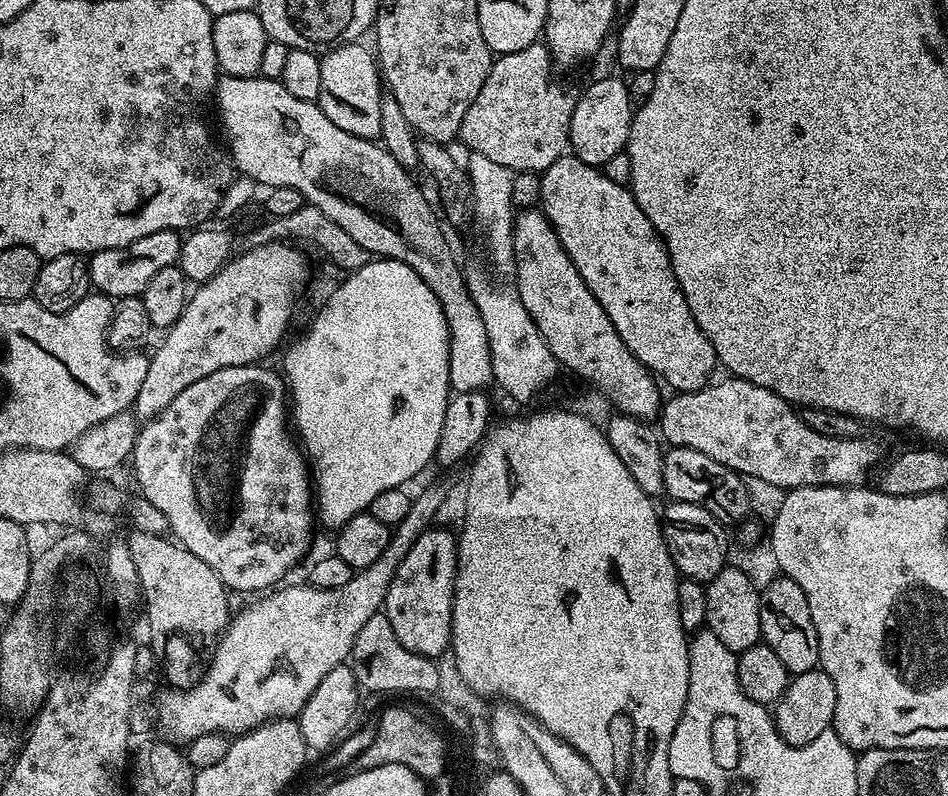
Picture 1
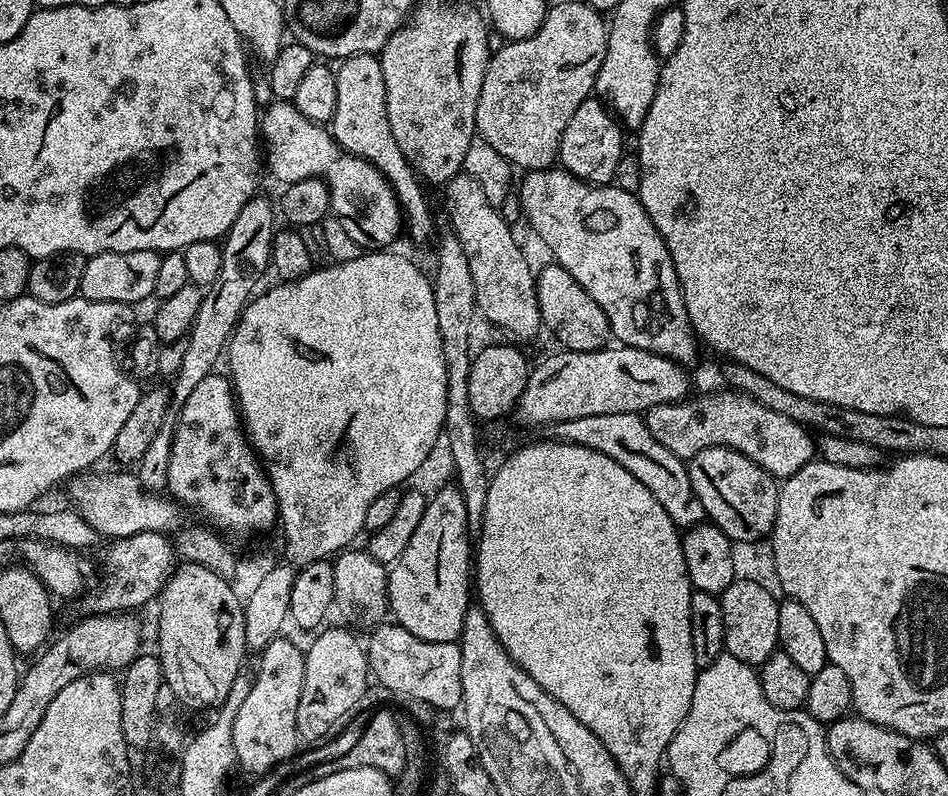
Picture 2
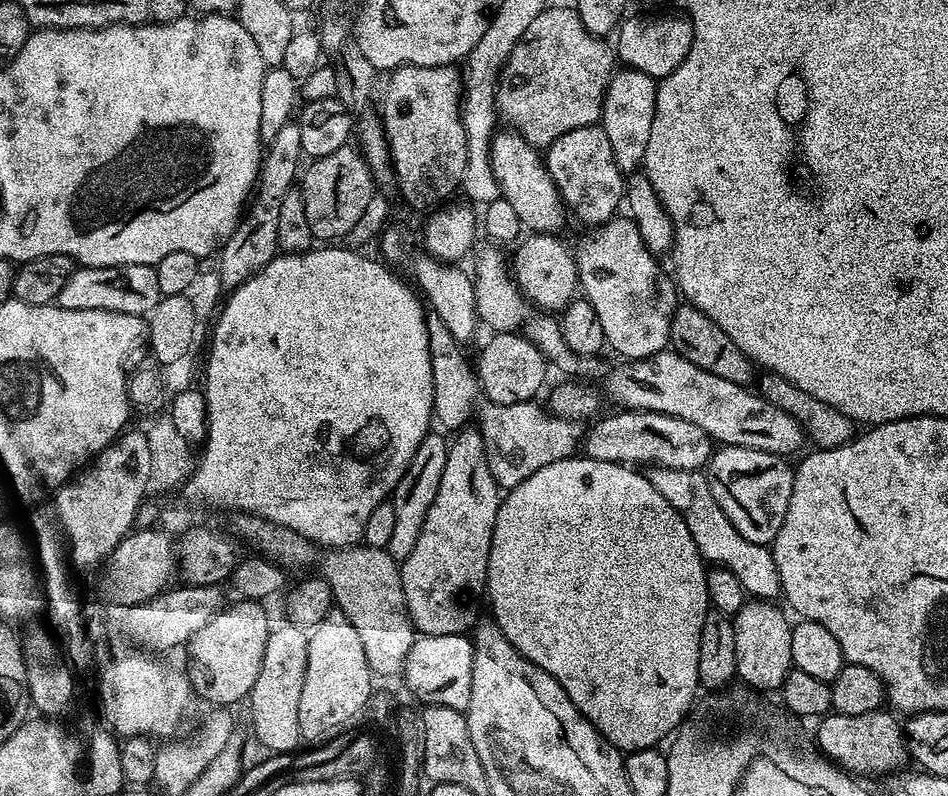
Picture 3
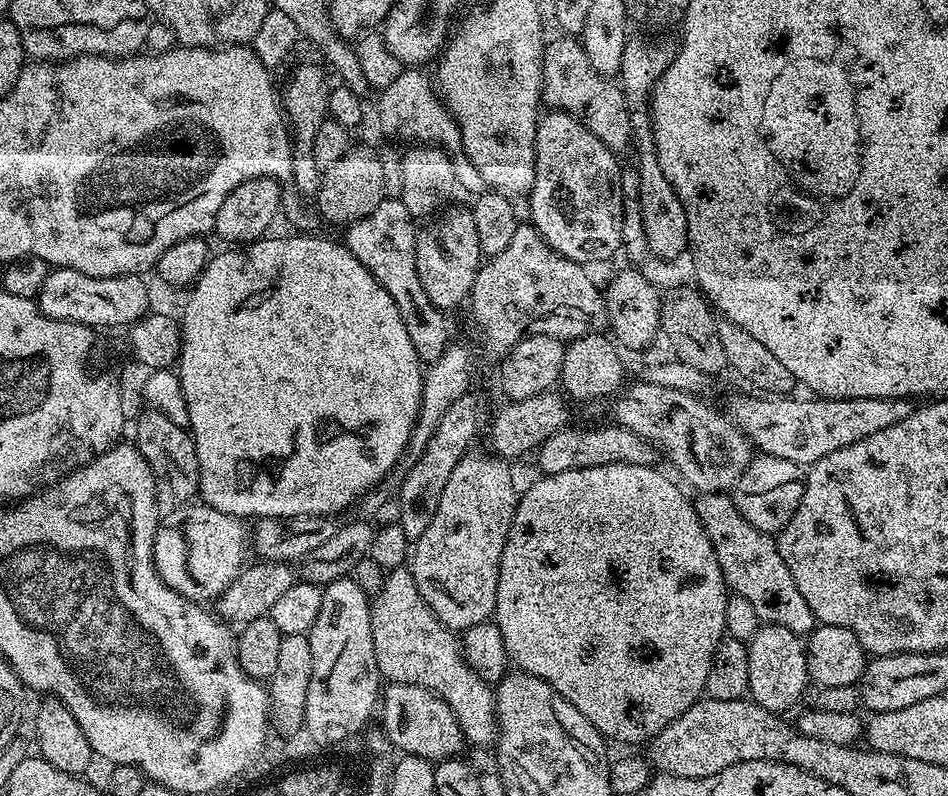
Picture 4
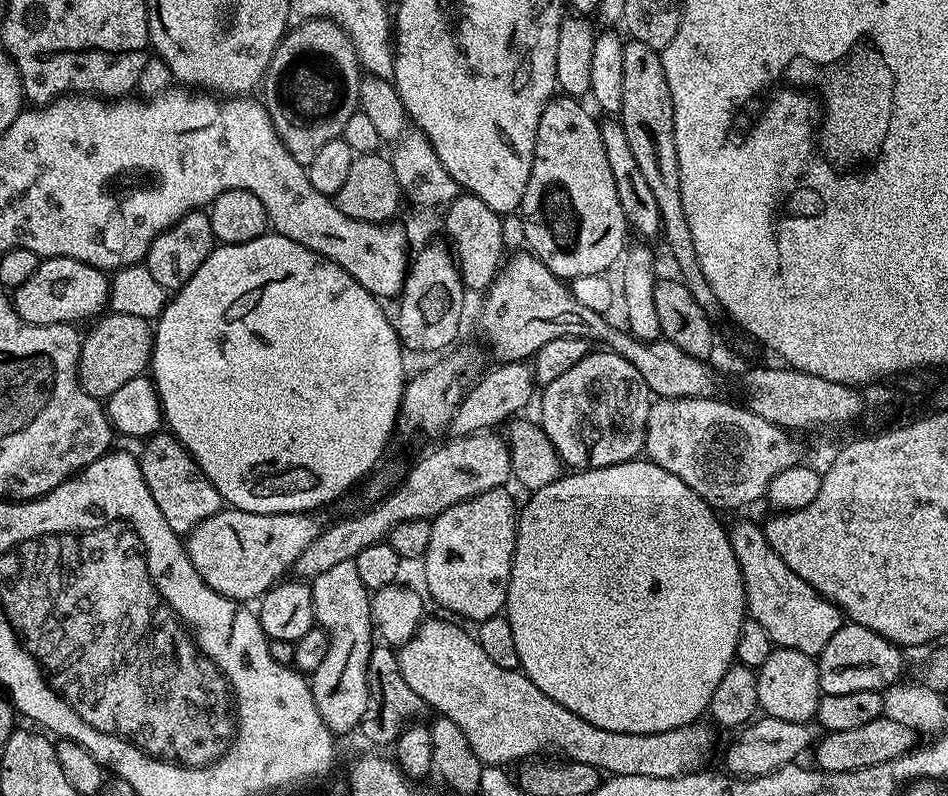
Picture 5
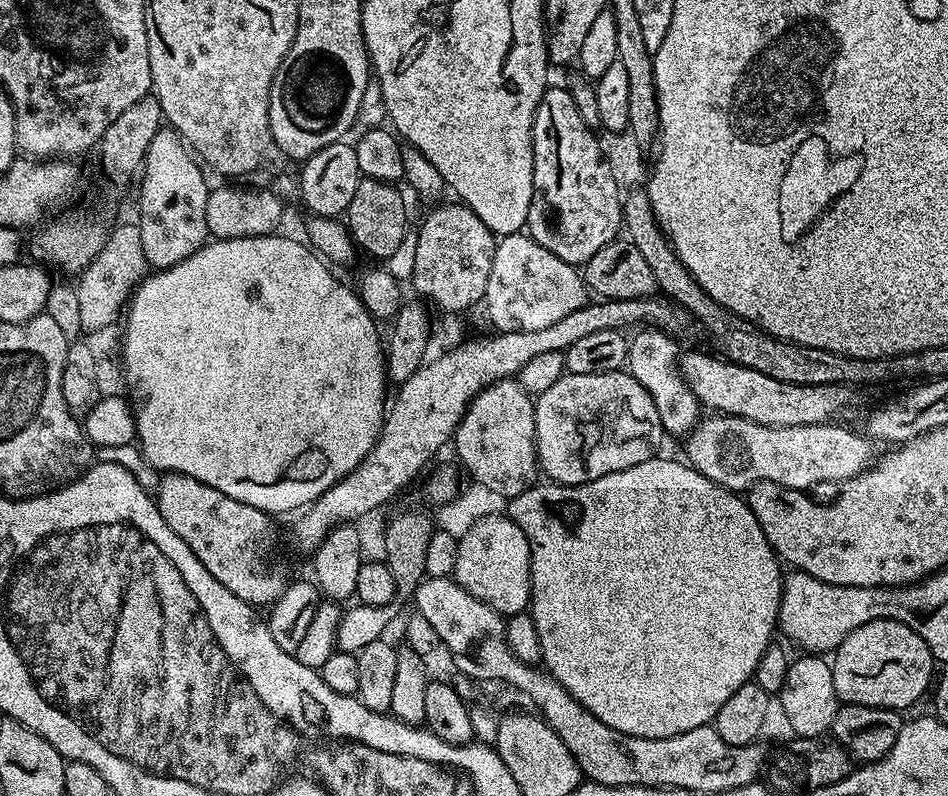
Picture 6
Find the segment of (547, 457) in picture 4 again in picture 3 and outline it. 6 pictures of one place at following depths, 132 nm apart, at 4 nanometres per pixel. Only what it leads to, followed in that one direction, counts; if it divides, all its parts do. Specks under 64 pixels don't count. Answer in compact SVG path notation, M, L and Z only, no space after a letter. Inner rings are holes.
M620 410L617 413L617 416L601 415L591 425L593 428L583 433L582 452L587 459L694 472L707 465L714 451L712 437L694 426L694 422L686 422L686 418L639 410Z

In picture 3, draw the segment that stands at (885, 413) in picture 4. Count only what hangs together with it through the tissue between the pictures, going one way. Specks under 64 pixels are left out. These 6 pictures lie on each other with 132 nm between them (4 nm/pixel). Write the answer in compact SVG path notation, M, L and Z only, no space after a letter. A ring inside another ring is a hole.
M665 350L646 360L634 360L621 365L621 368L613 367L606 379L608 396L614 403L620 404L616 406L621 409L686 418L686 422L694 422L694 426L701 428L721 445L753 448L785 458L791 457L791 452L798 451L806 444L804 427L790 418L786 410L770 406L770 402L766 402L751 387L736 385L699 369L676 351Z

